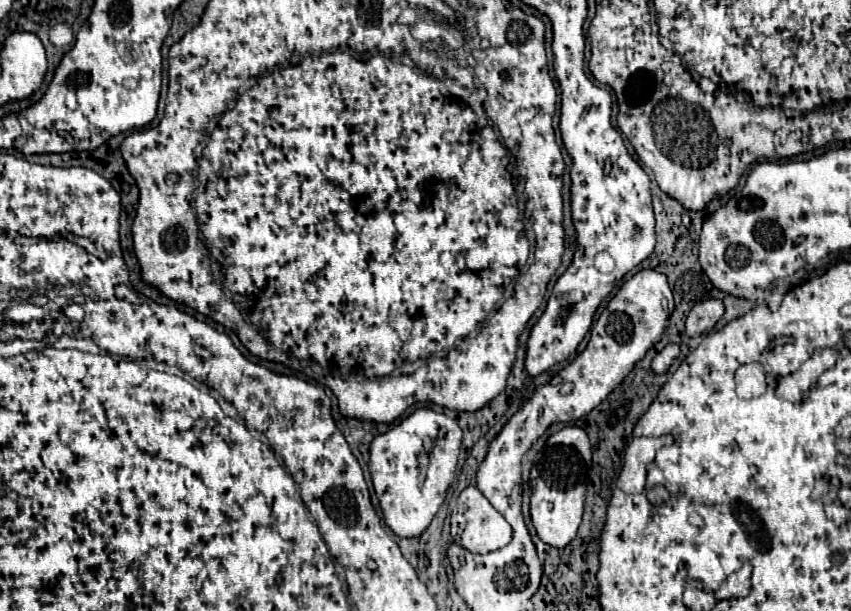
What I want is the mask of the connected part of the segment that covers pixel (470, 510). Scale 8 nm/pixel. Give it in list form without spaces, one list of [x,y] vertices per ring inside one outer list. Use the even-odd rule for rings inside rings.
[[[467,487],[461,491],[457,505],[451,513],[451,535],[453,541],[465,547],[471,553],[489,553],[505,547],[511,541],[511,525],[503,519],[503,515],[483,497],[477,487]]]

